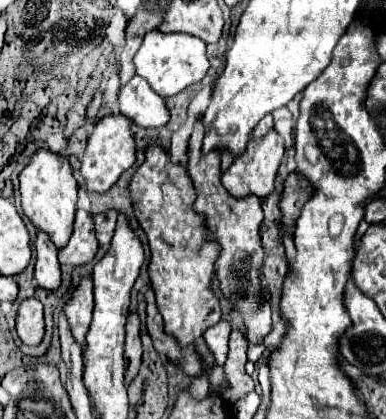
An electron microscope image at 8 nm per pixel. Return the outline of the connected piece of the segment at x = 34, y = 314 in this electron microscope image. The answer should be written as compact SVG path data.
M25 299L17 313L17 333L23 343L39 345L45 333L43 303L39 299Z

